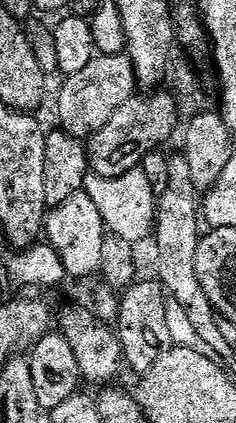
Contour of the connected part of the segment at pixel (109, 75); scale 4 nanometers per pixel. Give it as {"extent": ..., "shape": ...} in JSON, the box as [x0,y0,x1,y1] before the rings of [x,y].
{"extent":[56,52,137,139],"shape":[[[127,52],[118,55],[98,55],[78,75],[64,77],[64,86],[56,97],[56,113],[60,116],[59,128],[71,137],[87,139],[102,131],[114,111],[122,107],[137,92],[134,67],[130,63]]]}

